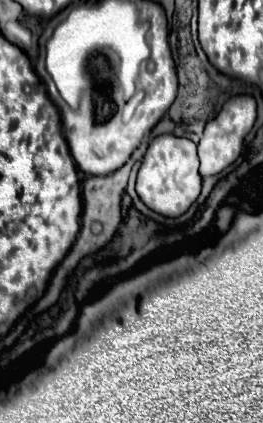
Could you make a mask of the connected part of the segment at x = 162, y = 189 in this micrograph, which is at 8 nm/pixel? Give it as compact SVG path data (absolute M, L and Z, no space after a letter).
M163 134L151 140L141 168L137 172L137 194L139 198L157 214L177 218L185 214L201 192L201 174L197 144L189 138L179 138L175 134Z

